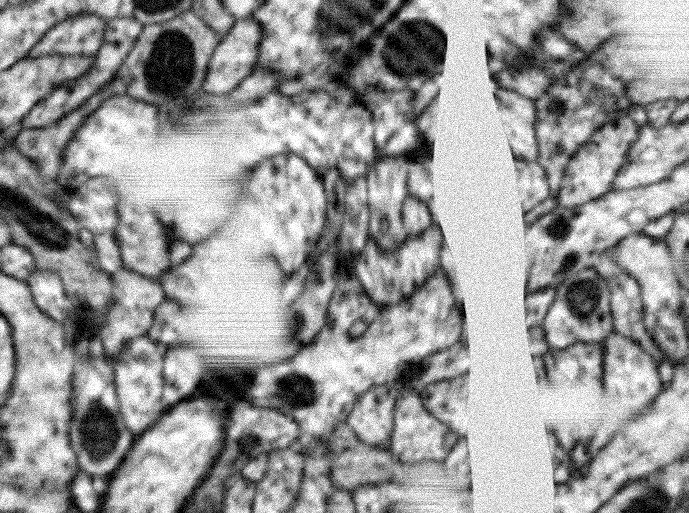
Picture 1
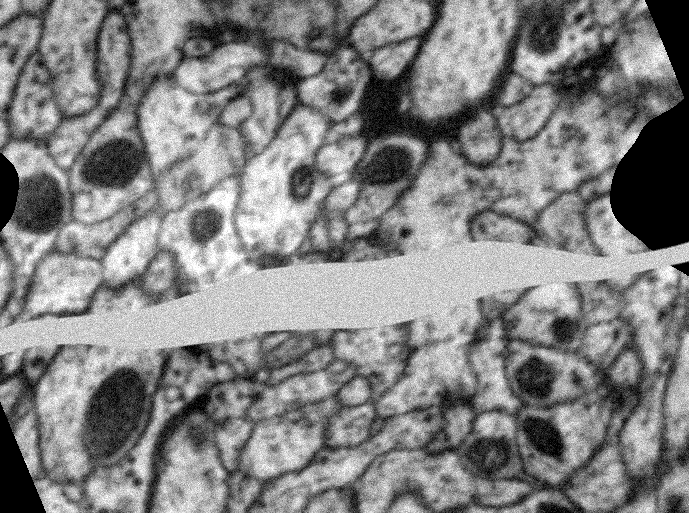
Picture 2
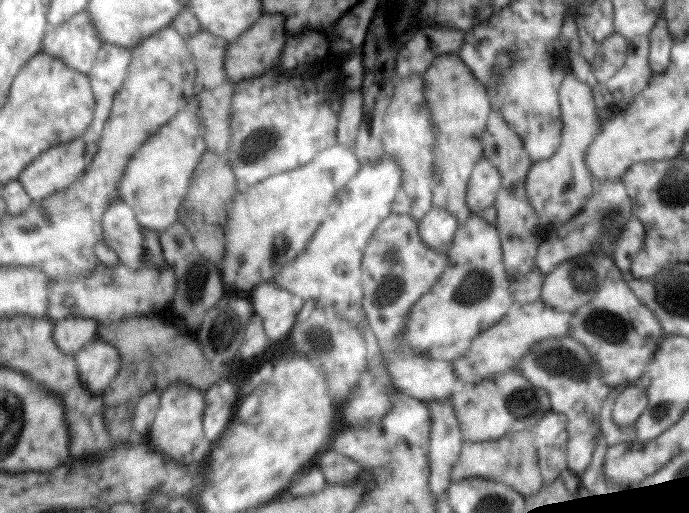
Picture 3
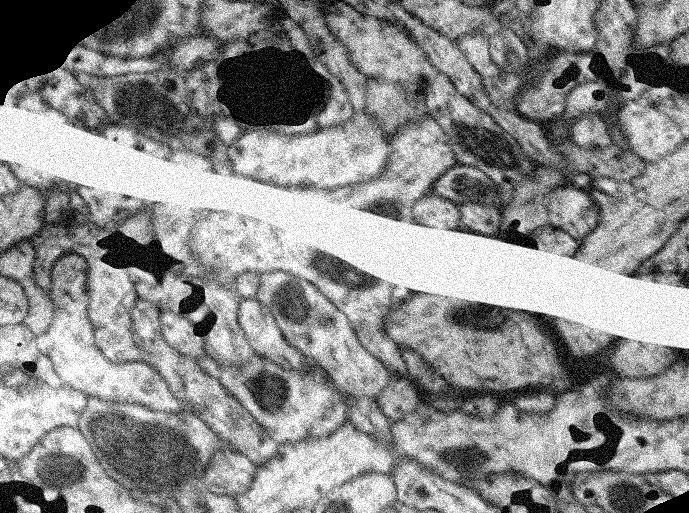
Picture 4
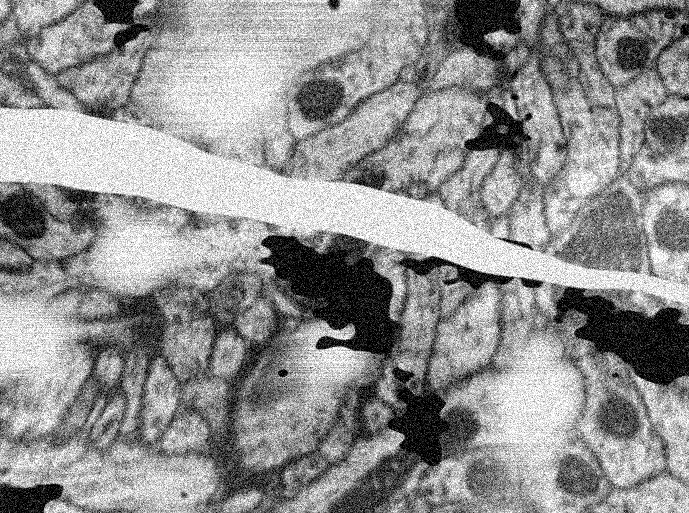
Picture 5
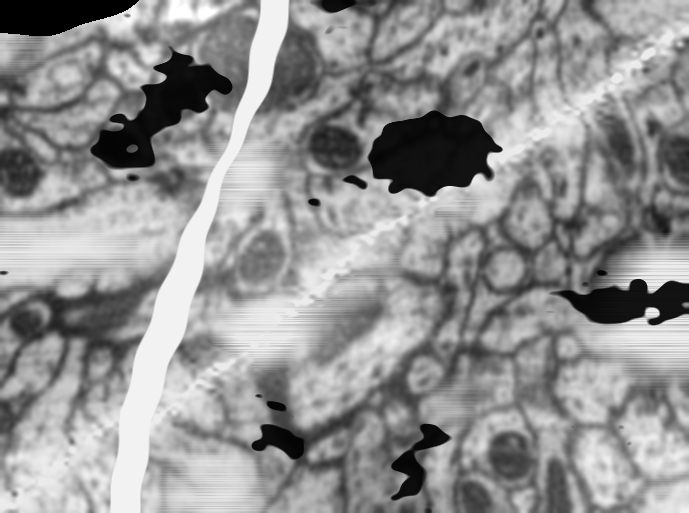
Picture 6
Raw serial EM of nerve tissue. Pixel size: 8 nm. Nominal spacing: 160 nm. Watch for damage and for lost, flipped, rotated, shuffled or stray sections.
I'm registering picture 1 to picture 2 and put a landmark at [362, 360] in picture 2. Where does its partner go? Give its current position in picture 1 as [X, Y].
[389, 250]

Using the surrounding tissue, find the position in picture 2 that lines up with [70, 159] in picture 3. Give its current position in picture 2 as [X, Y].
[117, 71]

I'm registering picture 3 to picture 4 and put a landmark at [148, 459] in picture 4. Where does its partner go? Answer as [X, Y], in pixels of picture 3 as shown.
[605, 233]

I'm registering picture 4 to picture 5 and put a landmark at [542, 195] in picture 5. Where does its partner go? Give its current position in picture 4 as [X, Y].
[158, 368]

